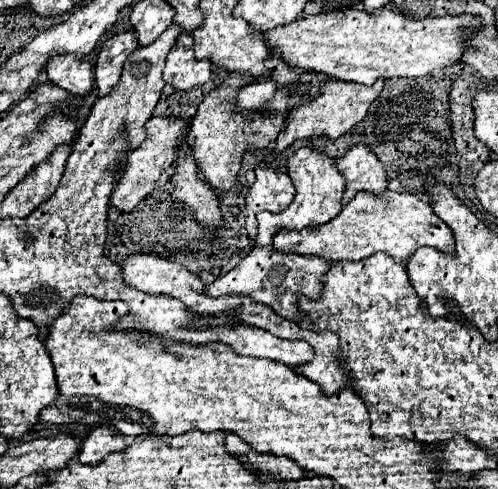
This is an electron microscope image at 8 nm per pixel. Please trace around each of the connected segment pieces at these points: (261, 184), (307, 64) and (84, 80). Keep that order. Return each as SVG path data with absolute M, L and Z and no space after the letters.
M269 164L255 168L255 182L245 196L245 228L249 238L257 236L257 212L283 212L295 196L295 188L285 170Z
M347 8L301 16L295 24L273 28L265 32L265 36L267 46L277 48L283 54L283 60L295 68L323 72L331 78L371 86L377 78L417 78L459 62L465 52L463 36L475 28L481 28L481 20L477 16L407 20L403 14L387 8L379 8L379 12Z
M55 56L55 60L47 62L45 70L53 84L73 96L85 96L95 86L91 64L87 60L75 60L75 56Z

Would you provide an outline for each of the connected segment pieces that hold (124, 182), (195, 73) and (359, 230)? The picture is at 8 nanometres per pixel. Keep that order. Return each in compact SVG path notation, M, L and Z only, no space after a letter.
M153 116L147 122L147 138L143 140L143 144L139 148L135 148L129 154L127 170L123 172L123 176L115 184L115 190L111 194L109 204L119 208L121 212L131 212L155 188L155 182L165 172L165 168L169 168L173 164L175 150L179 150L179 136L183 138L187 132L189 132L187 120L181 120L175 116L169 116L169 118L167 116Z
M181 34L167 56L163 80L177 90L189 90L205 84L209 76L211 76L211 62L197 60L193 56L193 38L189 34Z
M385 190L379 196L359 192L343 206L335 220L307 230L281 230L273 236L273 248L277 252L319 256L325 260L363 260L375 252L385 252L403 262L423 246L431 246L447 254L455 252L455 240L449 226L433 212L429 202L415 194L399 194L391 190Z

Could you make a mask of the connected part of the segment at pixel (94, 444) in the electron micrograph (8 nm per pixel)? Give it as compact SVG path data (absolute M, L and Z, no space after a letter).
M97 426L85 436L77 458L83 464L97 464L99 460L103 460L103 456L107 456L111 452L121 452L123 448L127 448L127 444L119 432Z

